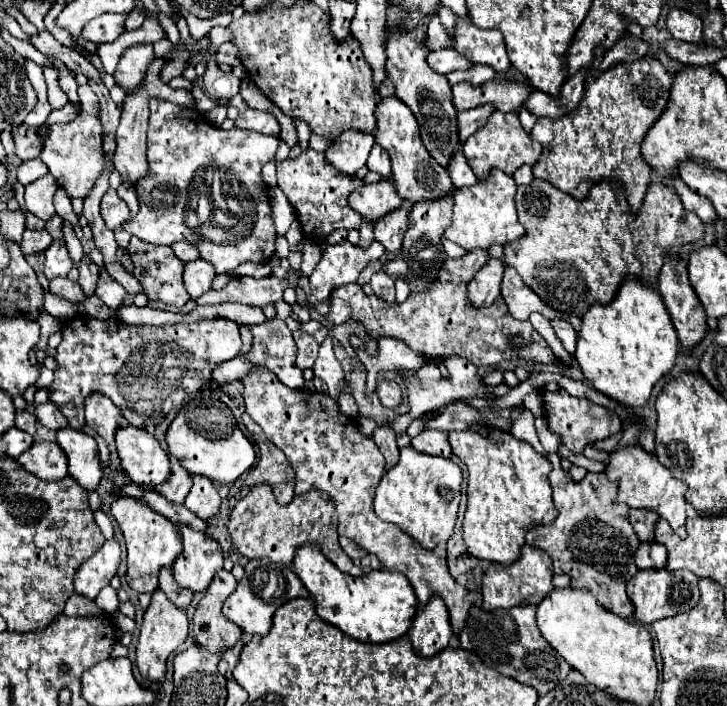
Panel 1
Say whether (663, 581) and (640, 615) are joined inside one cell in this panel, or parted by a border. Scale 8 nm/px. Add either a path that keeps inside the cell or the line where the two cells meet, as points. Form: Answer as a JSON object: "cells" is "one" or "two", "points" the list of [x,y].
{"cells":"one","points":[[659,596]]}

